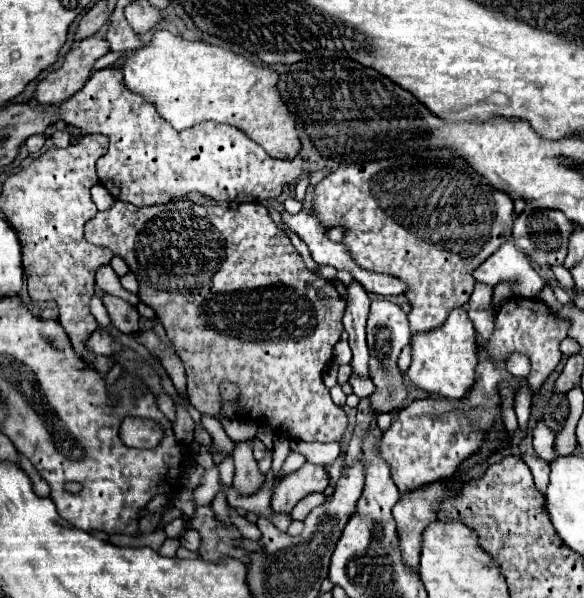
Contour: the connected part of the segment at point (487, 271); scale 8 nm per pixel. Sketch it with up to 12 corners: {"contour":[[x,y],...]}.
{"contour":[[506,242],[472,272],[490,286],[508,280],[514,294],[534,298],[544,288],[530,260]]}

